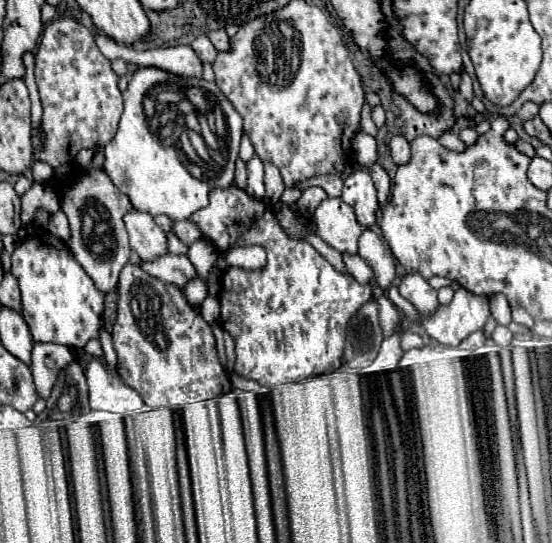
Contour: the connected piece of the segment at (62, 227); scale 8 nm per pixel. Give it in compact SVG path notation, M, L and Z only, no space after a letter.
M57 211L51 215L47 231L63 241L69 241L69 223L67 223L67 217L63 215L63 211Z

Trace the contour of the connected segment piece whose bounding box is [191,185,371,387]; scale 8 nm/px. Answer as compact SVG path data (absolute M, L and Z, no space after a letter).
M231 185L209 195L209 205L195 211L191 221L203 231L203 239L213 243L217 251L225 253L231 247L241 245L263 245L267 249L267 265L257 271L247 269L225 269L223 287L219 293L221 301L221 325L227 329L235 341L237 363L235 373L257 381L259 385L273 387L281 383L291 383L323 373L331 373L341 367L343 343L349 319L359 311L359 307L371 297L371 287L357 283L349 273L337 271L323 255L319 255L307 241L295 241L285 235L279 227L273 211L259 199L253 199L239 187Z

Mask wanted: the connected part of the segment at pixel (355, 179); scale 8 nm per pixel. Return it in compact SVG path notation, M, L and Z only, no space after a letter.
M365 169L355 171L349 177L345 177L341 199L349 207L353 207L359 225L363 225L363 227L375 225L377 209L379 209L377 191L375 191L375 185L371 181L371 175L367 175Z

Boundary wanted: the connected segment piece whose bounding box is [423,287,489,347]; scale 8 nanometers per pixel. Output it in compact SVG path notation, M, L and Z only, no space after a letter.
M459 287L451 303L441 305L429 319L423 321L423 329L435 341L457 347L467 335L483 329L489 317L489 299L471 295Z

